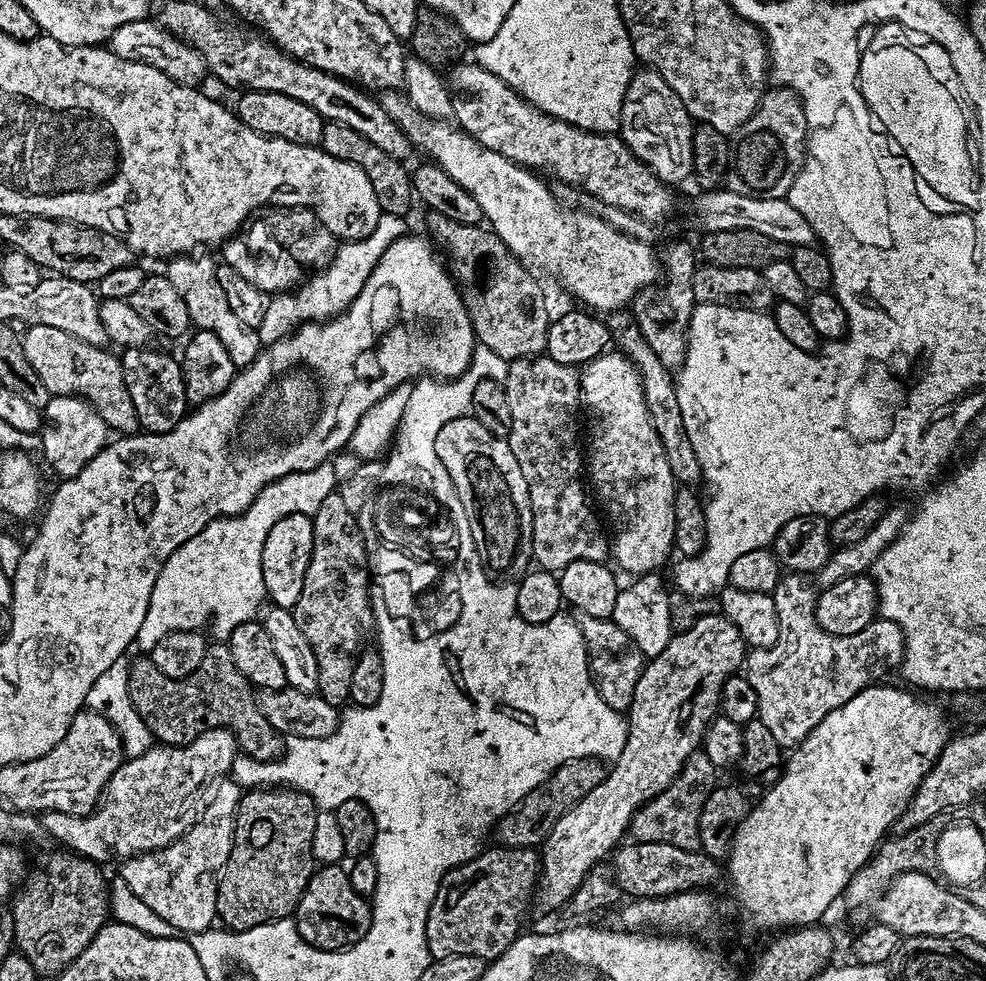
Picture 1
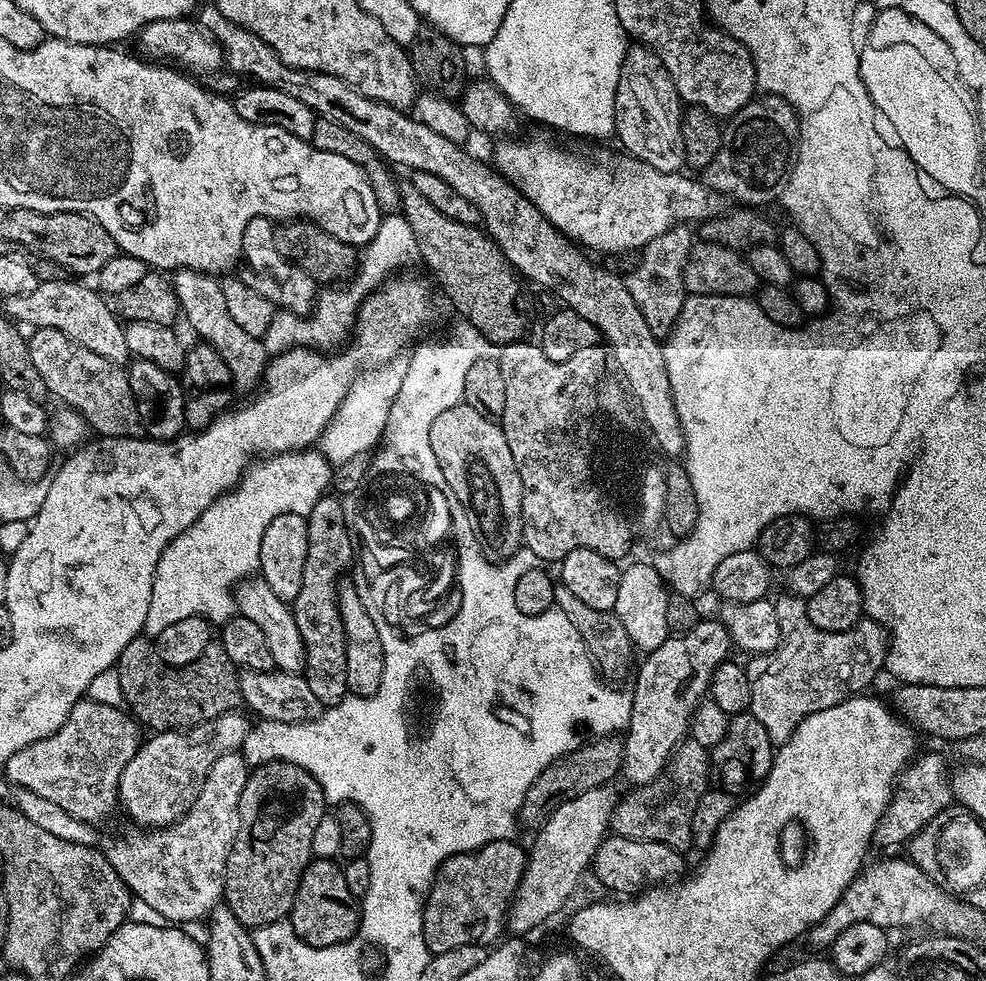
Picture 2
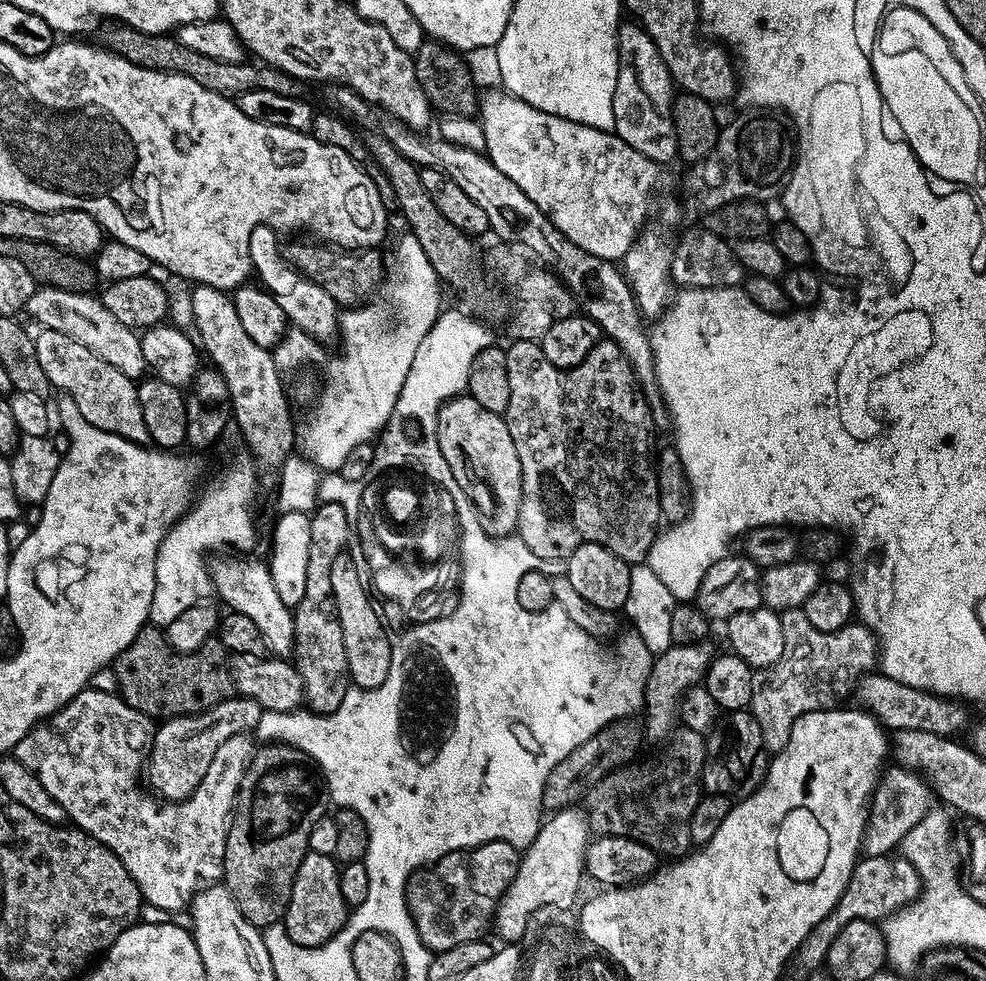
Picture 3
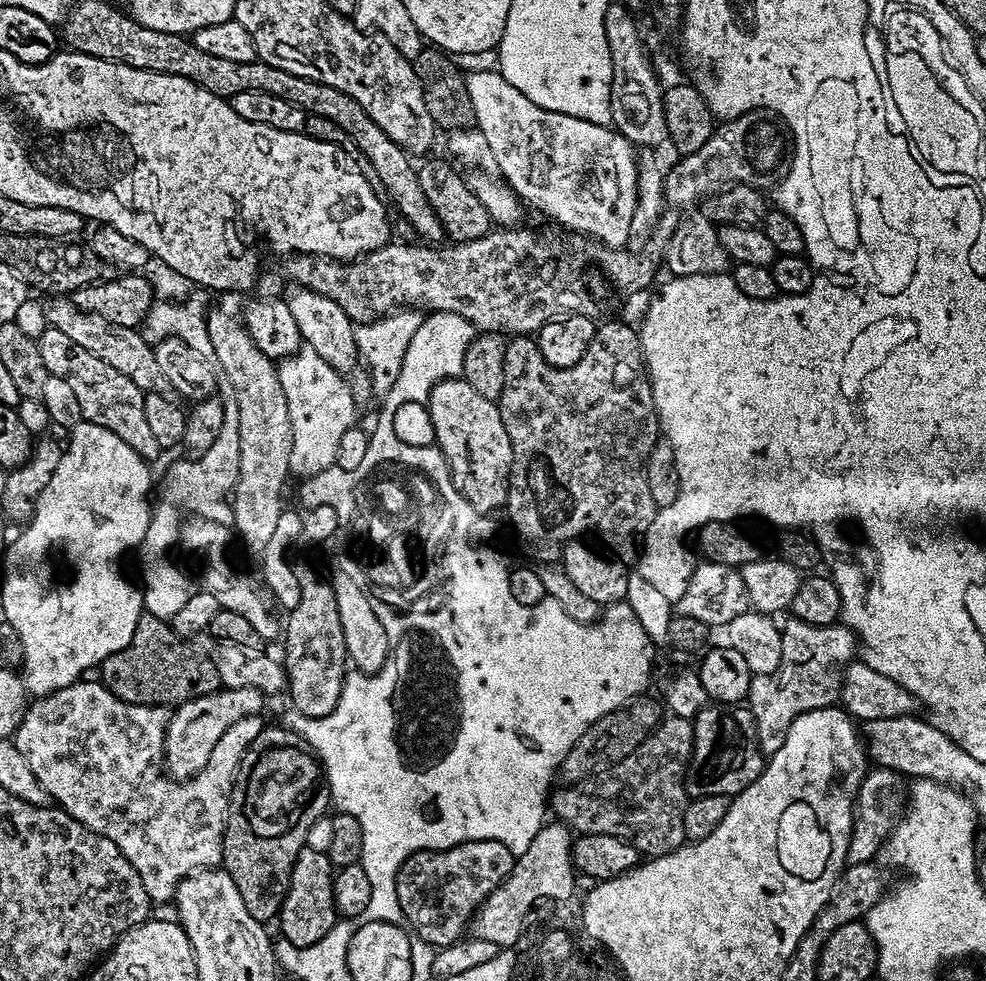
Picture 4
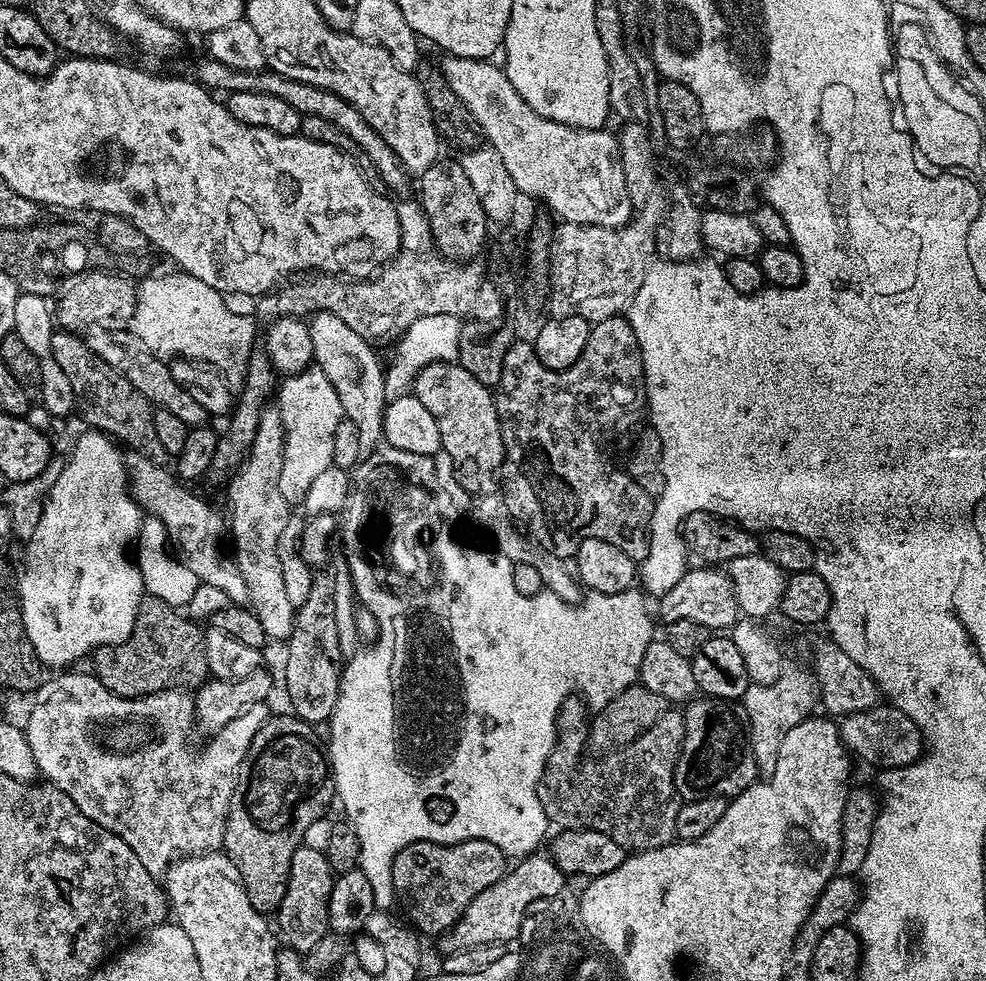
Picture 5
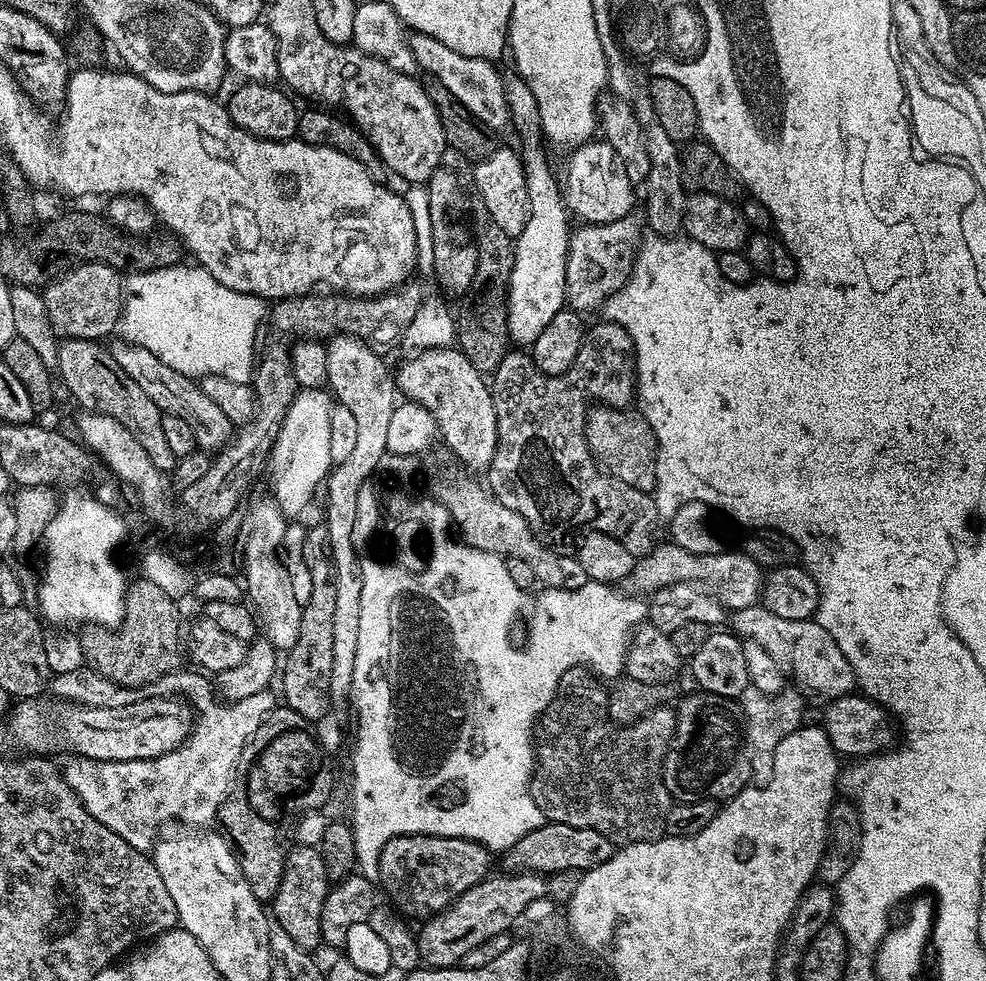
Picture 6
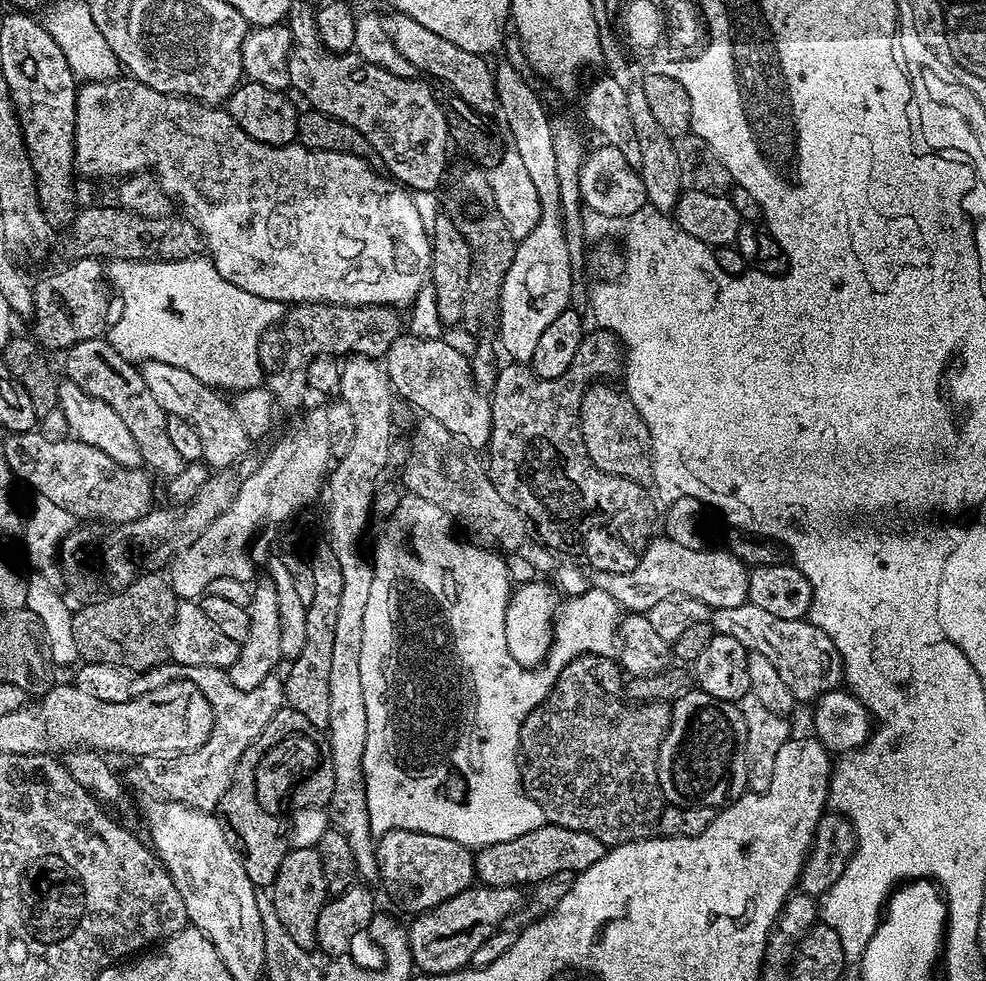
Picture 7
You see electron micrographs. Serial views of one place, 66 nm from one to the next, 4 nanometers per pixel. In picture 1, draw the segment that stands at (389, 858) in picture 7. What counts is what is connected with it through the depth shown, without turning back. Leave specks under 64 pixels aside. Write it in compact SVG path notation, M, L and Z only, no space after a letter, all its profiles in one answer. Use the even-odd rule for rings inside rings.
M485 847L473 860L451 868L442 878L426 922L426 942L433 960L446 958L450 954L474 954L485 962L491 962L499 958L521 935L525 927L524 915L528 912L528 904L530 908L533 903L540 879L540 852L535 847L495 847Z

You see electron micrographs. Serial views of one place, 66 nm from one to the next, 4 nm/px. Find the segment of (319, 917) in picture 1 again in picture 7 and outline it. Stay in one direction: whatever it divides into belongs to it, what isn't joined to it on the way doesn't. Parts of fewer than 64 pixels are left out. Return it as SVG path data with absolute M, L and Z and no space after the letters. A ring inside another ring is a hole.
M289 847L282 858L282 866L278 866L278 874L272 883L270 895L274 910L278 910L278 919L282 921L282 926L286 926L290 938L294 938L298 946L315 949L318 914L322 914L322 906L329 899L326 878L322 878L322 858L315 848Z

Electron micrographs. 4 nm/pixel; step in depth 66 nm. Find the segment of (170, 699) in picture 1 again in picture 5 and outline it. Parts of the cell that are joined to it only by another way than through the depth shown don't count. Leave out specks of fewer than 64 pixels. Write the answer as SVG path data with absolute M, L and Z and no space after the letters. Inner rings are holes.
M148 598L136 610L136 621L130 638L120 644L107 644L94 653L96 679L114 694L136 700L168 688L192 690L209 679L206 662L205 629L187 615L179 616L173 605Z

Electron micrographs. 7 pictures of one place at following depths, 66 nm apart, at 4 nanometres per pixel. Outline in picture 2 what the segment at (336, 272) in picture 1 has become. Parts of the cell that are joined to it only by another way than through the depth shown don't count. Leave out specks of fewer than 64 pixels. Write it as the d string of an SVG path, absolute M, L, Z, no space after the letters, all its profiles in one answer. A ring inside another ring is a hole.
M402 214L384 216L378 226L378 234L374 234L369 244L363 245L351 279L343 286L325 287L319 293L314 311L307 318L294 312L277 311L264 332L264 349L270 354L279 354L307 345L309 342L316 346L324 346L320 344L326 343L328 339L336 342L347 332L349 335L350 325L355 321L361 304L393 273L400 270L395 268L400 268L419 256L420 243L414 238L414 230L410 230L410 222L406 222Z

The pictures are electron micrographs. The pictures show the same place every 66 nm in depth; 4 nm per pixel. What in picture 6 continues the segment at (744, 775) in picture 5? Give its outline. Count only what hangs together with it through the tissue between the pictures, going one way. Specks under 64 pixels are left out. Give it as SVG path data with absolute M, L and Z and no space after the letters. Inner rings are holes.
M699 690L693 693L676 708L676 733L664 759L666 790L676 802L727 802L749 787L752 779L742 716L735 699Z

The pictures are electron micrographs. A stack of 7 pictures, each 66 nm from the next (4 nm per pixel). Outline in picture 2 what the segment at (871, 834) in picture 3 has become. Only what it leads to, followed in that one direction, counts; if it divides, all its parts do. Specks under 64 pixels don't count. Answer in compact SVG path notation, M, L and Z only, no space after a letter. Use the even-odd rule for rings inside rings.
M936 752L930 753L929 756L922 756L905 768L900 779L896 781L892 800L874 833L877 845L881 844L884 848L896 848L899 844L914 839L935 816L942 815L951 804L954 804L950 768L948 772L947 762Z

